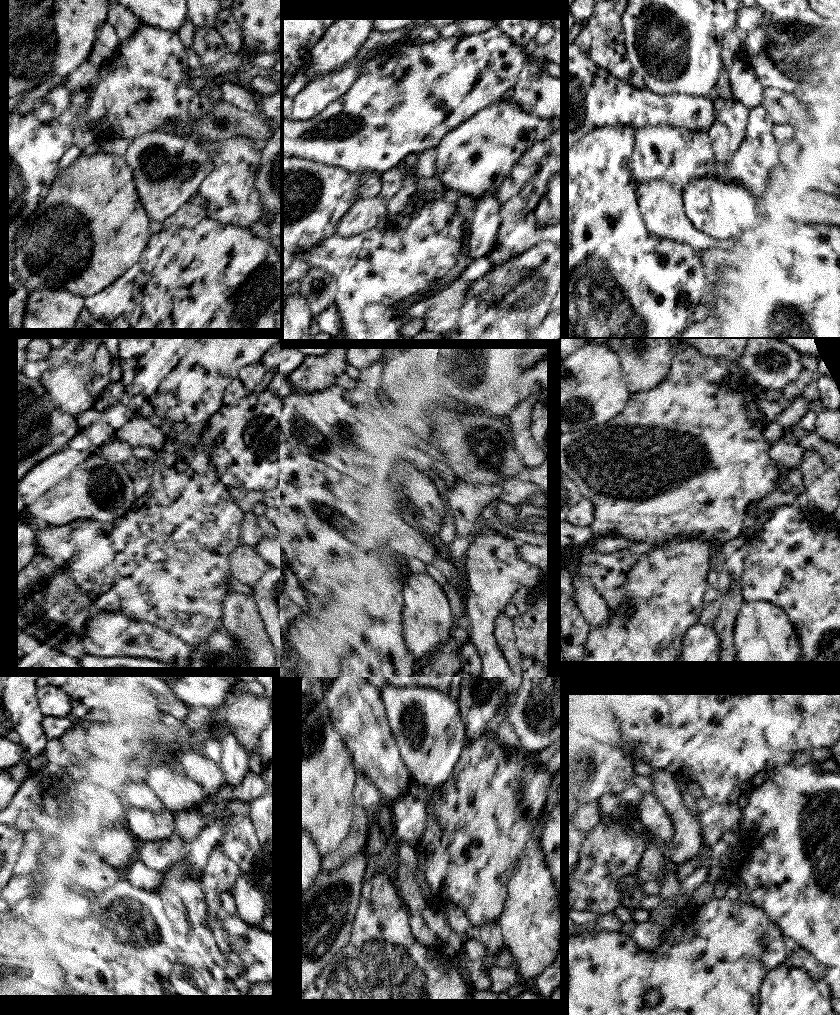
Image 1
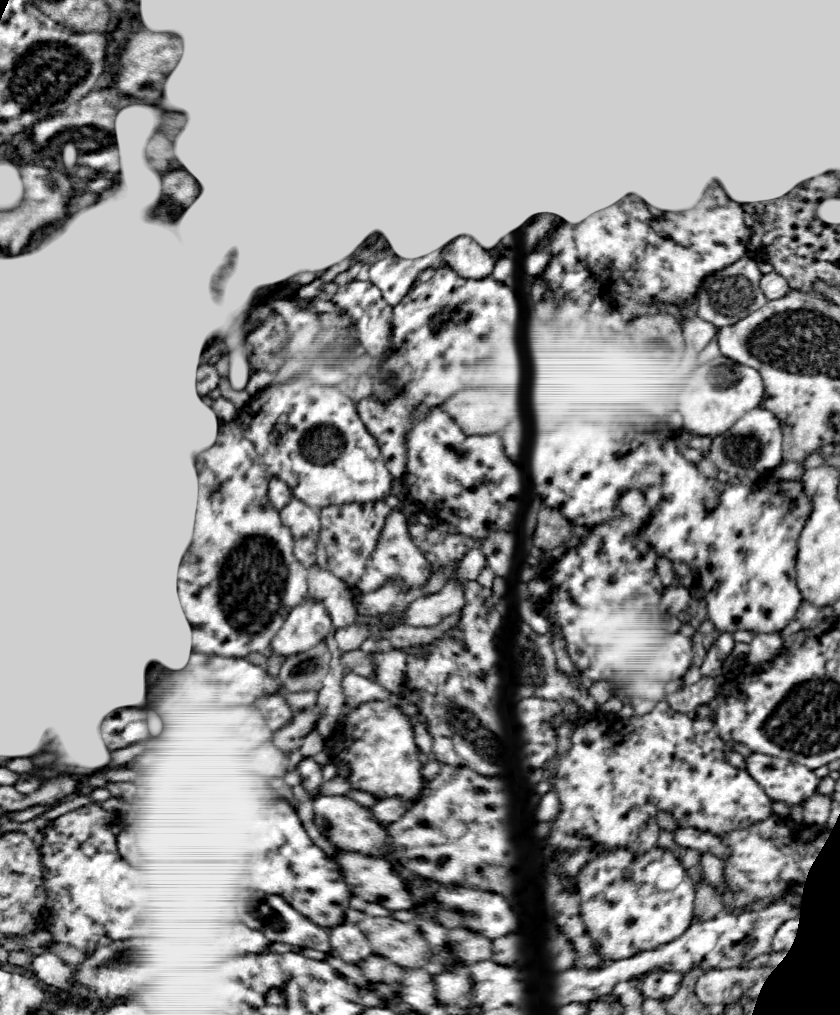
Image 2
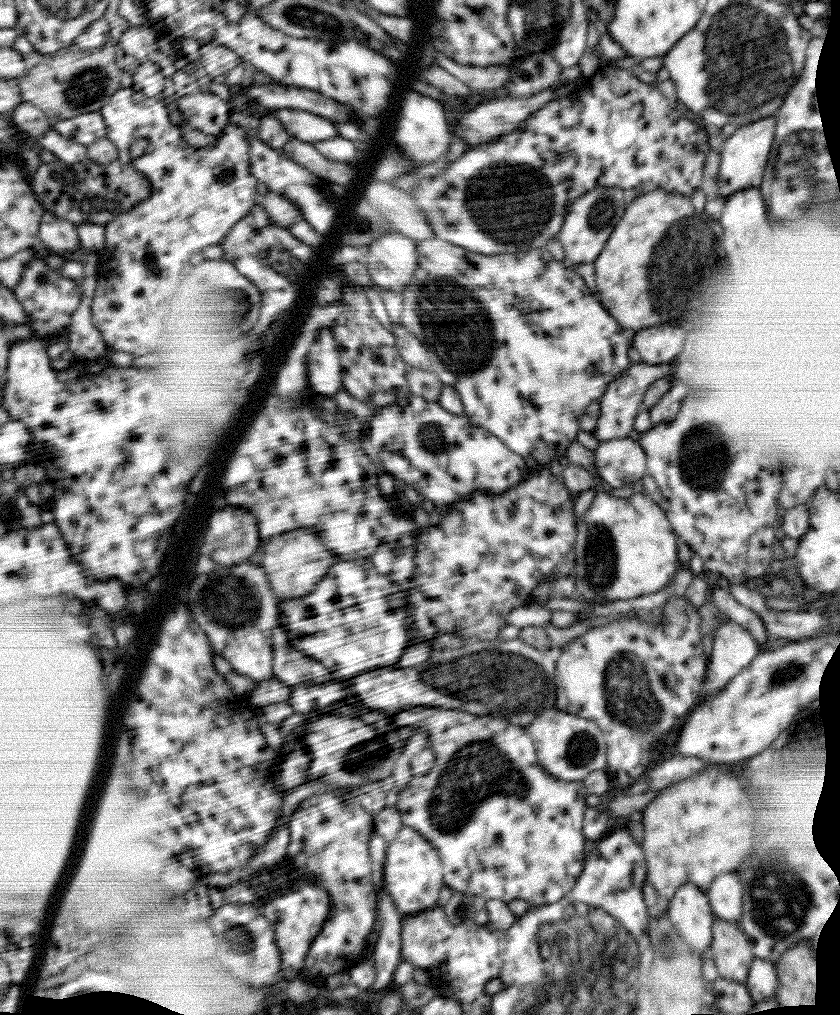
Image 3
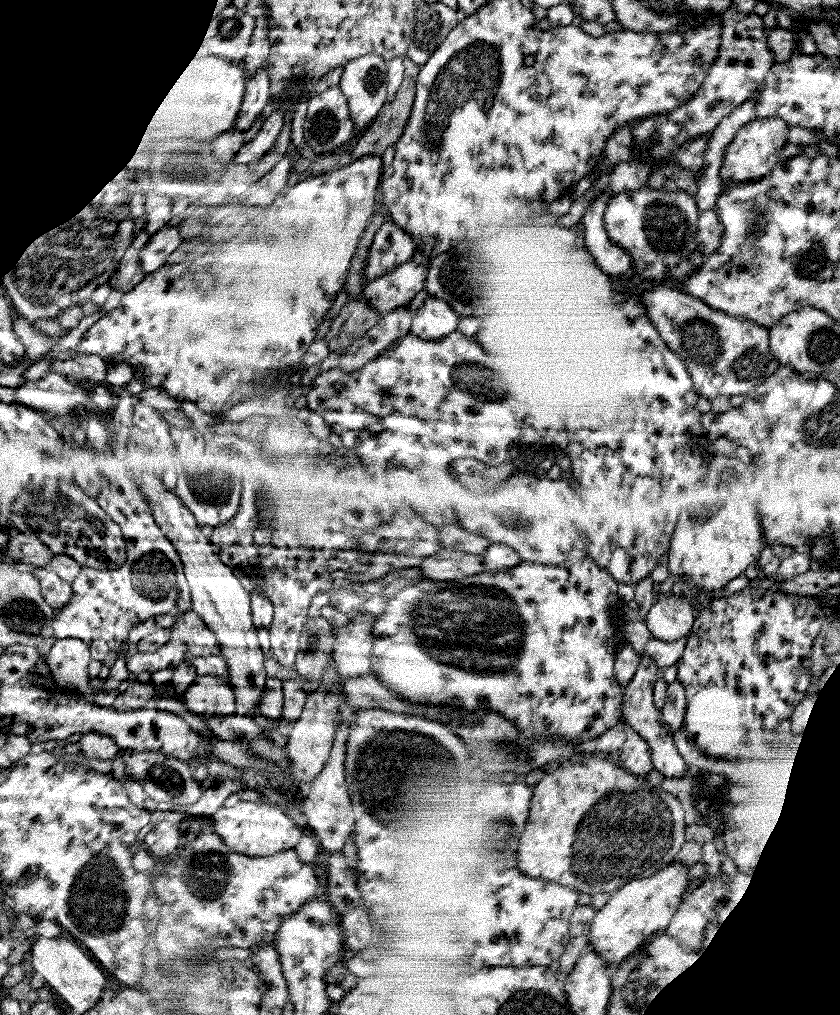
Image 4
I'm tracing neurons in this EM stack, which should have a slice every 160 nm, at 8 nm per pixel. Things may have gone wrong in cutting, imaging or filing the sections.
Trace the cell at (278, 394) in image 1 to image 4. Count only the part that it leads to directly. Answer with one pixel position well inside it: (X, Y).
(289, 536)

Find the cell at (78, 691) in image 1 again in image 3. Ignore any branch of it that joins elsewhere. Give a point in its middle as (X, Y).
(137, 46)

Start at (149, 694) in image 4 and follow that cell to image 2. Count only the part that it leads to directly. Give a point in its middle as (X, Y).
(394, 936)

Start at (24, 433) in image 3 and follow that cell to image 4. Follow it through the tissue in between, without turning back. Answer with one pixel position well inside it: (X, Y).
(155, 253)

